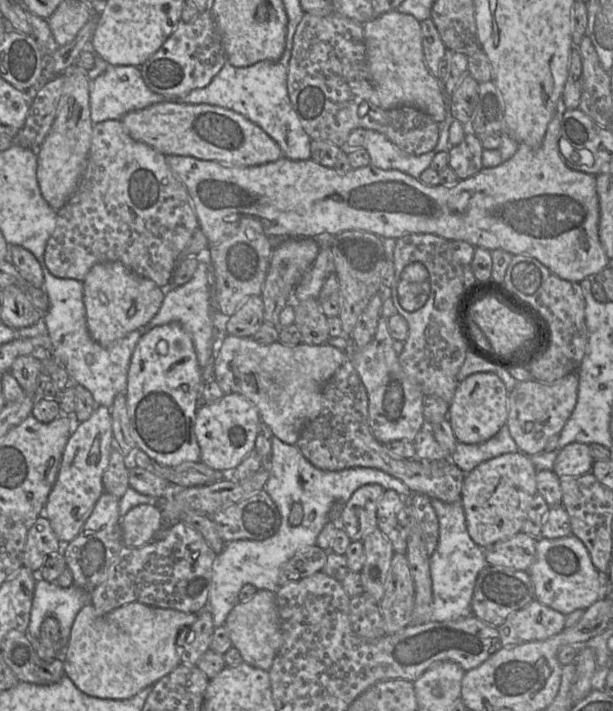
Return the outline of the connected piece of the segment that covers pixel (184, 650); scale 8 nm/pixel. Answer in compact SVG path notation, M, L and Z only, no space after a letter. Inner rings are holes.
M208 609L197 613L196 621L189 627L185 643L180 647L181 663L195 666L209 649L213 631L212 614Z

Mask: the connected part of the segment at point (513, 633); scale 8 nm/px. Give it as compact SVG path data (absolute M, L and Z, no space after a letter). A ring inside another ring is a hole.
M537 600L511 614L497 630L503 647L543 641L565 628L565 615Z

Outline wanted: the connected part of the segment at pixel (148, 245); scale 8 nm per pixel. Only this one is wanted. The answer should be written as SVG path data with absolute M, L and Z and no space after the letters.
M105 120L93 124L91 146L87 159L87 166L83 177L73 195L67 203L56 211L56 226L47 241L44 262L49 272L58 278L76 279L83 281L91 267L107 261L116 261L124 264L137 274L146 277L156 283L160 288L167 289L172 283L172 276L179 262L179 255L189 243L195 230L199 227L190 196L183 183L170 169L166 156L149 145L131 138L121 120Z

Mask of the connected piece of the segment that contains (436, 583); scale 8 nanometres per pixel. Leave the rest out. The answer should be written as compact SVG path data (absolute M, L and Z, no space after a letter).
M430 498L439 522L439 539L430 555L432 578L432 609L430 621L443 622L467 617L472 614L471 601L479 572L488 564L484 550L472 541L466 526L461 502L446 503Z

